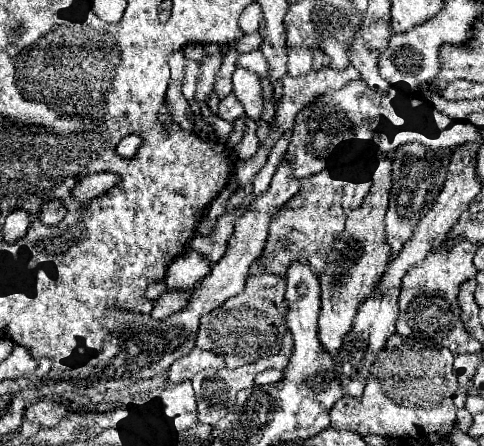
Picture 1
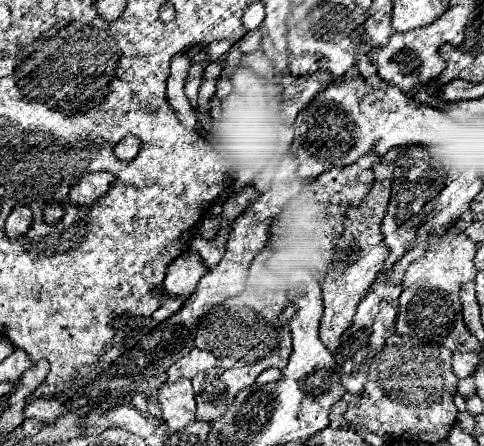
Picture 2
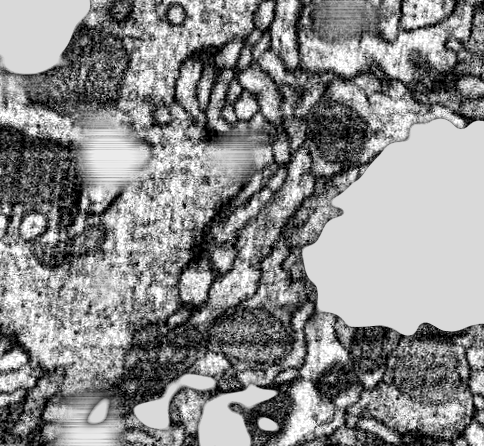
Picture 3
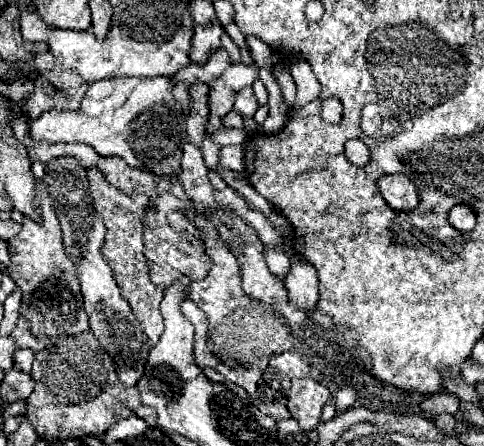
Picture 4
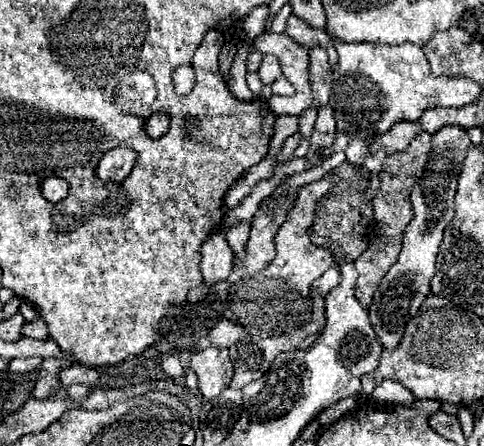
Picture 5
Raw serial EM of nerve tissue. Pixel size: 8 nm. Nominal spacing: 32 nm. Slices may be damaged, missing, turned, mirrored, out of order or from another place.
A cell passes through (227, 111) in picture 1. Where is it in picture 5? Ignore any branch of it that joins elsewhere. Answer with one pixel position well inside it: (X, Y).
(271, 68)

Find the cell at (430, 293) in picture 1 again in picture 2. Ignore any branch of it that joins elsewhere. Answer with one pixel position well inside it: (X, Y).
(431, 309)

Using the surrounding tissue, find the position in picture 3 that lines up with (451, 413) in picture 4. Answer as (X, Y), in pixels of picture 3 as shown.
(49, 419)

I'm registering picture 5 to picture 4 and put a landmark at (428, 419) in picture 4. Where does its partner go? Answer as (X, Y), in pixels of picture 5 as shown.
(92, 391)

